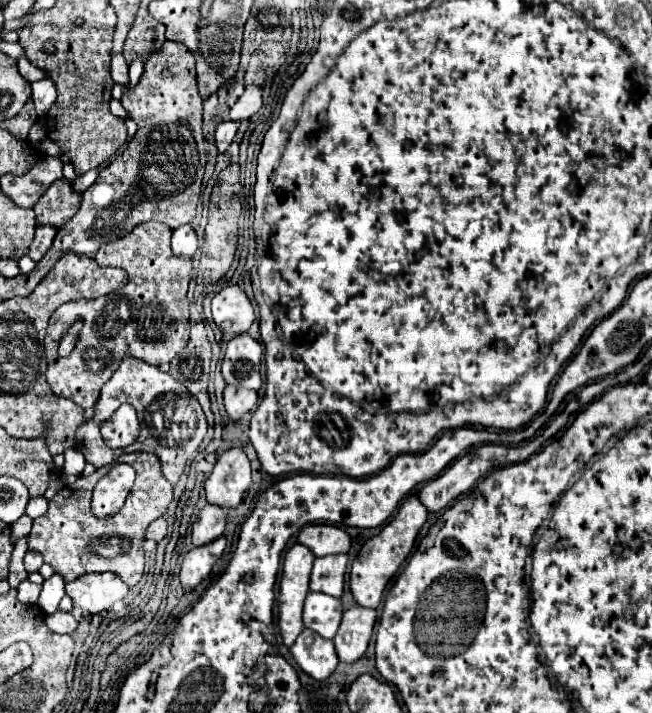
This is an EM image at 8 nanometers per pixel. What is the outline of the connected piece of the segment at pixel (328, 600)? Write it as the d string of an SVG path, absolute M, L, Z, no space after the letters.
M310 592L304 602L304 614L302 614L304 626L320 634L322 638L332 640L338 624L342 620L342 602L332 596L322 596L316 592Z

